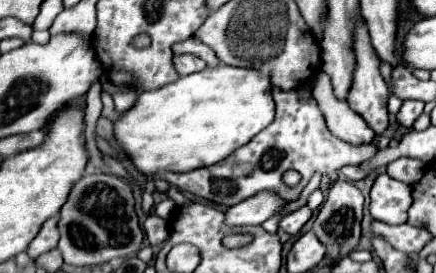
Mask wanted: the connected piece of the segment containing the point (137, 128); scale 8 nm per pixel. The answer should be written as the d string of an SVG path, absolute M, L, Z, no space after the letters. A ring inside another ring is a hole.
M219 65L215 69L205 67L199 73L181 77L175 83L163 85L155 91L139 93L135 105L121 113L119 119L113 123L113 133L115 141L125 151L135 169L151 177L159 171L185 173L223 161L237 147L245 145L247 141L251 141L251 137L265 129L273 121L273 115L275 103L271 97L271 81L265 71Z

